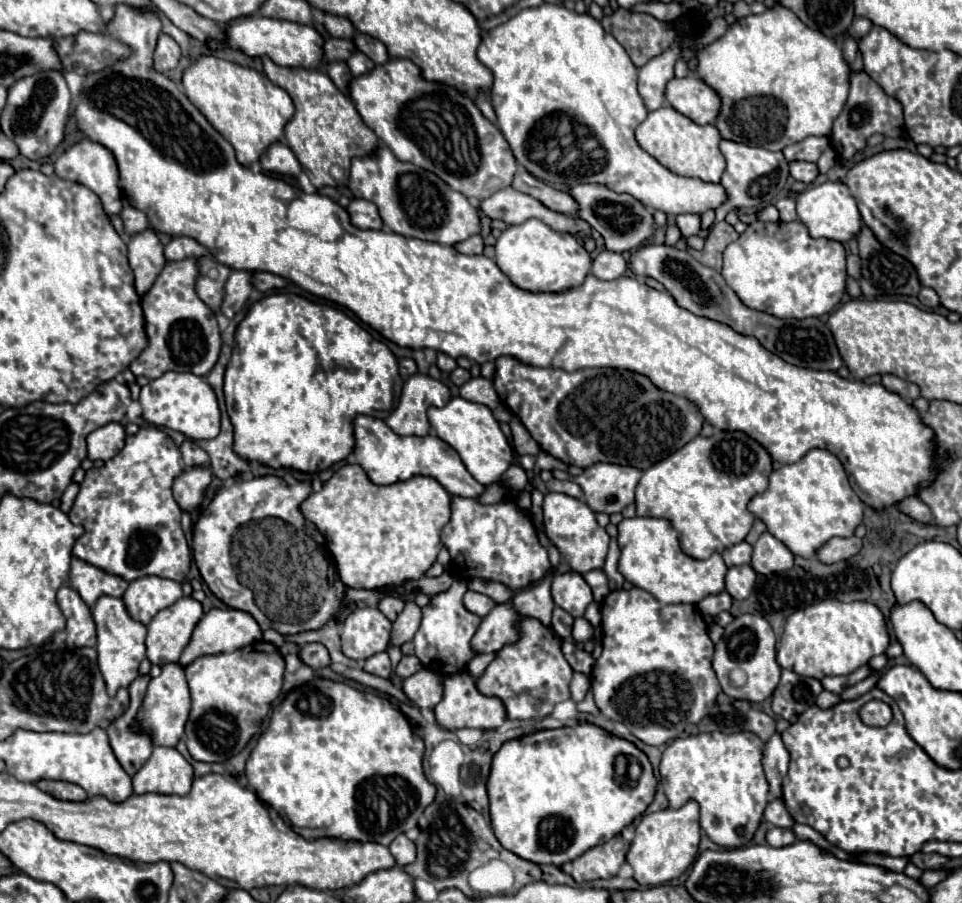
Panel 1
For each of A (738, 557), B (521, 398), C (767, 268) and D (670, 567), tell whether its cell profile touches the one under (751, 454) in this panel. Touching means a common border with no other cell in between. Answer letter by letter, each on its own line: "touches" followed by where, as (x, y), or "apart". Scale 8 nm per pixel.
A: touches (732, 545)
B: touches (673, 452)
C: apart
D: touches (677, 537)

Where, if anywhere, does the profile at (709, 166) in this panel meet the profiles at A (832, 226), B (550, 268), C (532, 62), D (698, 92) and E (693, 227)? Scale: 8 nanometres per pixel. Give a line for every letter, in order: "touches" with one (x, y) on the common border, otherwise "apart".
A: apart
B: apart
C: touches (662, 164)
D: touches (688, 116)
E: apart

